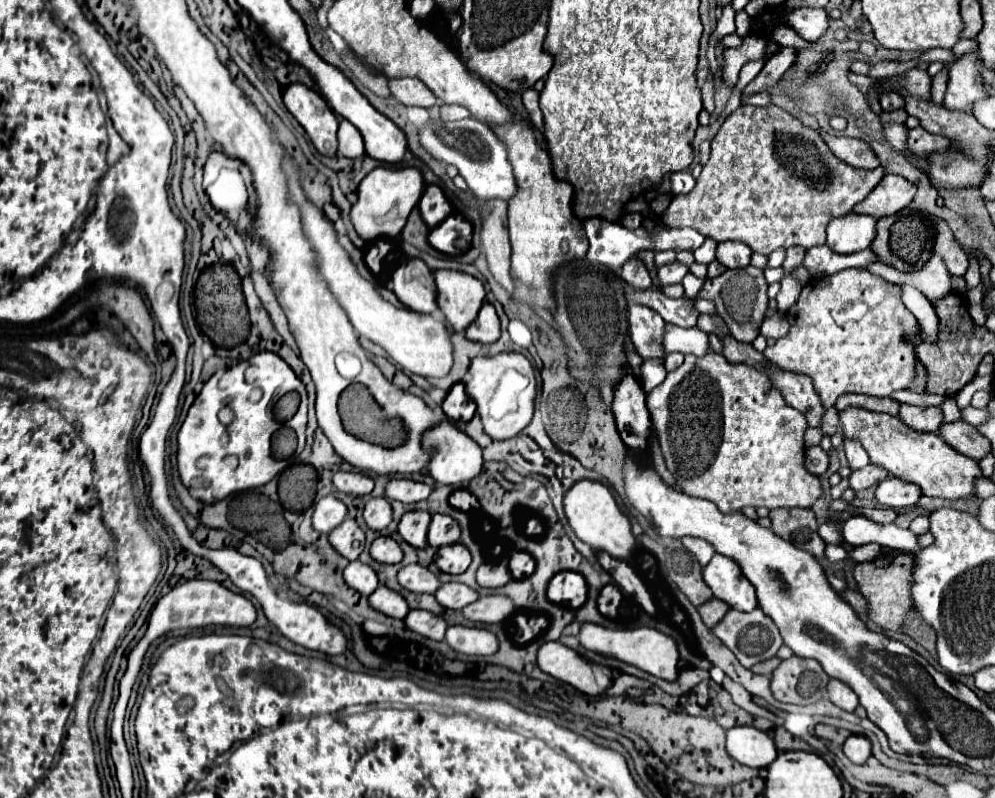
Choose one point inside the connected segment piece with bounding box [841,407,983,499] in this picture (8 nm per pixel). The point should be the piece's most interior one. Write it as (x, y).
(925, 459)

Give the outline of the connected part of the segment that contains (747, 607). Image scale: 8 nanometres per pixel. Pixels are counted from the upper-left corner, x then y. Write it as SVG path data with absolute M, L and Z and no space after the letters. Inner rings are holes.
M715 553L709 565L703 569L703 579L713 591L713 597L725 601L729 607L737 611L751 611L757 607L753 585L743 577L741 569L729 557Z

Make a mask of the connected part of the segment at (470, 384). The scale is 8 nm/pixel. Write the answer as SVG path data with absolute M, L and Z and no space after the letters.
M499 353L493 357L475 357L465 377L465 389L477 405L485 433L495 441L519 435L533 417L535 373L527 357L521 353Z

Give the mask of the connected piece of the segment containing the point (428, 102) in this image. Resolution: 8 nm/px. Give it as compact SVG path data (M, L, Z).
M389 79L389 91L403 105L433 107L437 103L431 89L427 89L419 79Z

